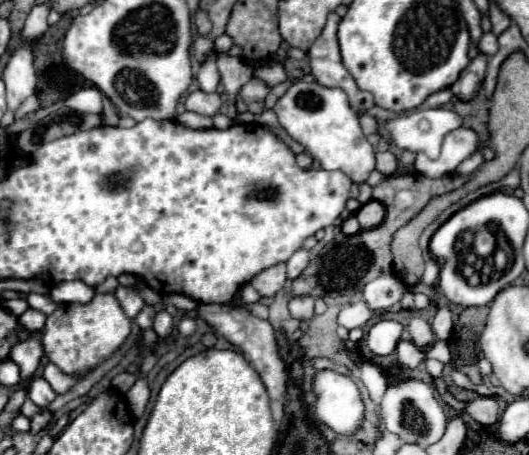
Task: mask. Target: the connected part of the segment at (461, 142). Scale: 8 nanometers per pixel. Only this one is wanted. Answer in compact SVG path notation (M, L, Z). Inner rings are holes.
M459 127L445 135L441 155L437 159L429 159L425 153L417 153L415 169L425 177L443 177L457 169L457 165L469 159L479 147L479 135L469 127Z

